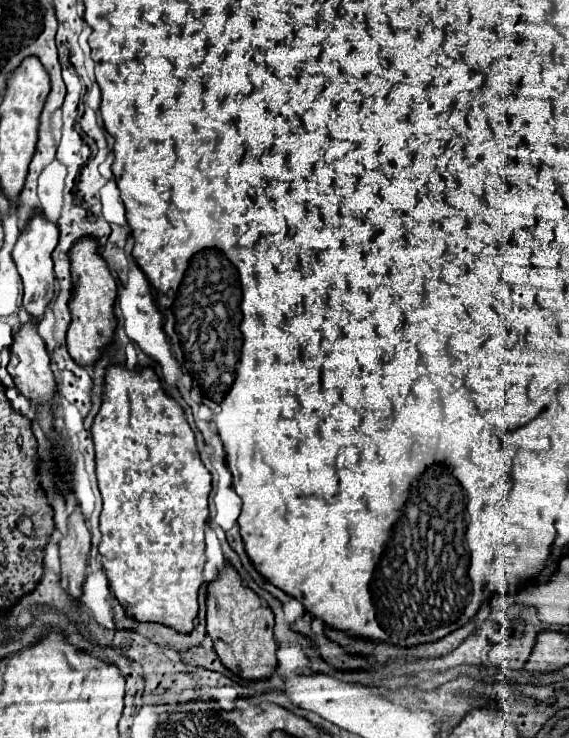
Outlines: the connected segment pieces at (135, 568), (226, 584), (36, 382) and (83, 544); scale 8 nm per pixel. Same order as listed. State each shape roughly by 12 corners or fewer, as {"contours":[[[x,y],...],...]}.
{"contours":[[[151,366],[105,372],[99,554],[191,632],[211,474]],[[225,564],[207,586],[207,634],[247,680],[277,664],[273,612]],[[33,318],[19,326],[7,370],[37,404],[51,402],[55,376]],[[81,506],[59,542],[61,586],[81,596],[91,534]]]}

